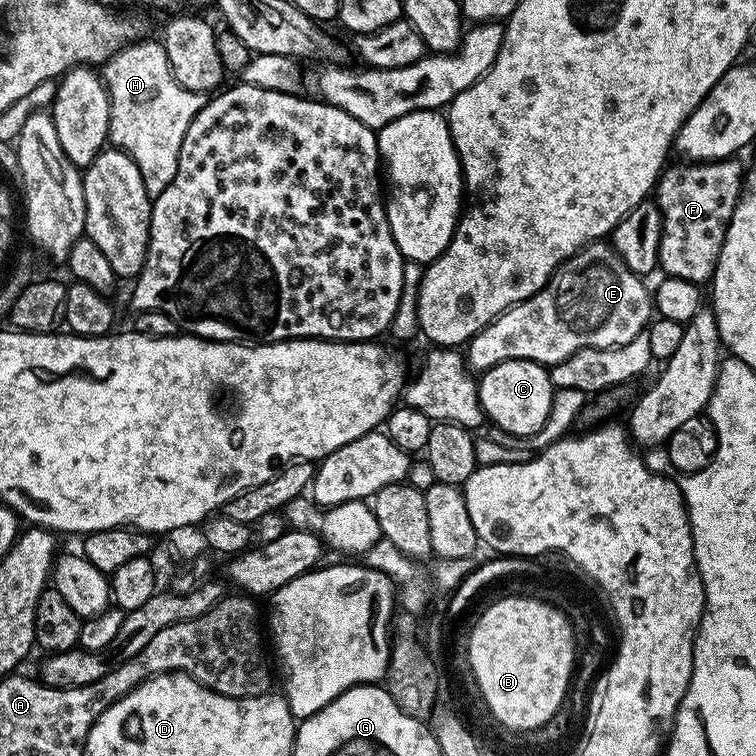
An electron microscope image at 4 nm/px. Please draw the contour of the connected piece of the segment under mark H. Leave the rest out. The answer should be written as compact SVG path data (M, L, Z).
M152 38L130 44L105 60L102 79L112 111L108 127L111 147L134 158L148 195L155 198L176 177L182 138L186 138L186 130L190 130L198 110L204 108L205 93L186 90L176 81L163 43L155 44Z

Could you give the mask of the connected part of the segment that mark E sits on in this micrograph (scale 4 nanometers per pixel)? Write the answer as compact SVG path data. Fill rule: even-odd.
M593 242L575 252L569 260L556 267L556 273L546 286L530 298L518 302L513 308L494 318L466 345L466 363L473 373L483 374L487 368L498 366L507 360L533 360L545 366L553 366L570 358L576 351L587 348L614 348L630 342L647 329L654 316L654 296L645 281L616 253L611 243Z

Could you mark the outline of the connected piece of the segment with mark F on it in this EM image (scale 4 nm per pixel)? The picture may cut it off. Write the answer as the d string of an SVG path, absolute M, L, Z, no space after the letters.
M729 158L727 160L705 160L703 162L679 162L673 163L671 166L665 167L660 174L660 179L657 180L654 189L654 202L660 207L660 213L664 221L662 222L662 238L660 239L660 263L658 265L659 271L665 277L673 276L674 278L682 278L691 284L699 284L701 286L707 285L712 279L712 275L716 272L718 266L718 258L722 254L722 246L726 242L726 230L732 221L732 215L736 209L736 203L740 201L740 194L744 186L744 178L746 175L745 169L740 169L739 159Z

